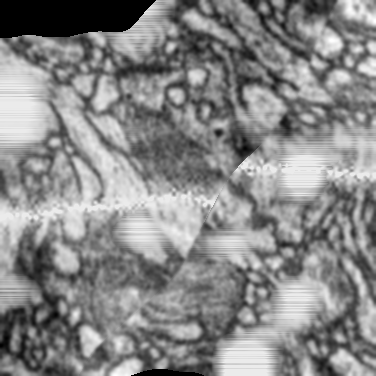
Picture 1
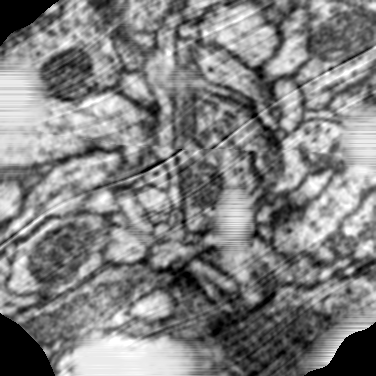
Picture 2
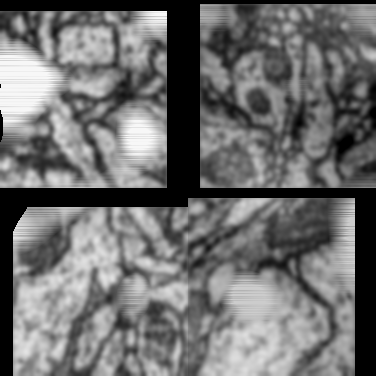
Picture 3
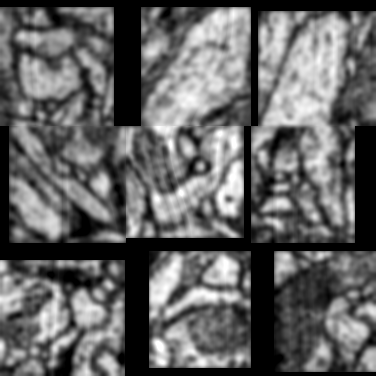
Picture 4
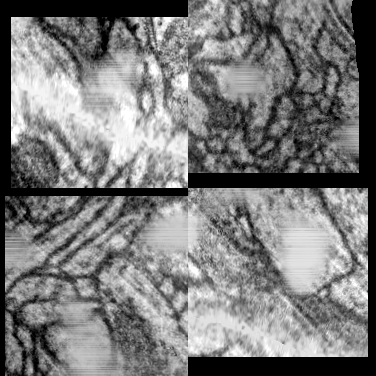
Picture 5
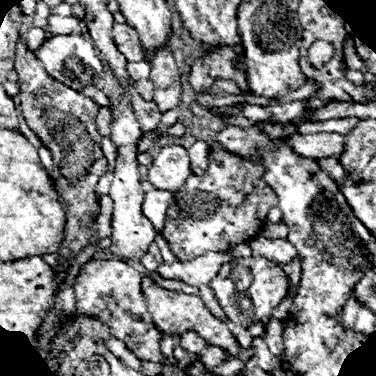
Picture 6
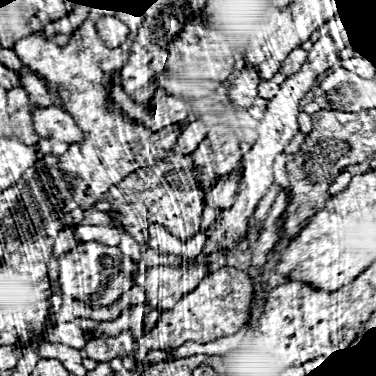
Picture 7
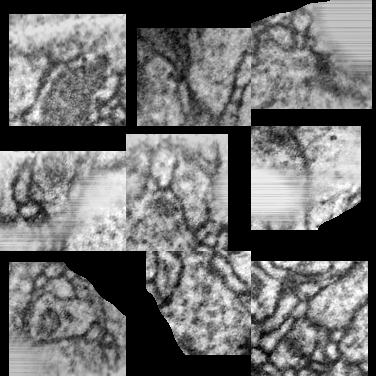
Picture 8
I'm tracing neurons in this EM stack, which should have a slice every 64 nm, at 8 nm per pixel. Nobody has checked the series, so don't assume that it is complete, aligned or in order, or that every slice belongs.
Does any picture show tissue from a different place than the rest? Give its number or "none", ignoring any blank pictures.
1

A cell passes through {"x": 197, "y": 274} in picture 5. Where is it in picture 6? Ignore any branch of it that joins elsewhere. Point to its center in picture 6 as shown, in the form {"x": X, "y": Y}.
{"x": 103, "y": 118}

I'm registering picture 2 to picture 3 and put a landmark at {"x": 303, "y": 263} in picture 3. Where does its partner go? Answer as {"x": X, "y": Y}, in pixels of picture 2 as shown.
{"x": 219, "y": 371}

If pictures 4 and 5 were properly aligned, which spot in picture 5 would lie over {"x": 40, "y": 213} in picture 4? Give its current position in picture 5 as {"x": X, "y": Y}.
{"x": 107, "y": 245}

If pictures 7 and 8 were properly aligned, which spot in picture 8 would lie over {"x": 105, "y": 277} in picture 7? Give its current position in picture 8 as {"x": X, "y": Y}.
{"x": 257, "y": 296}

